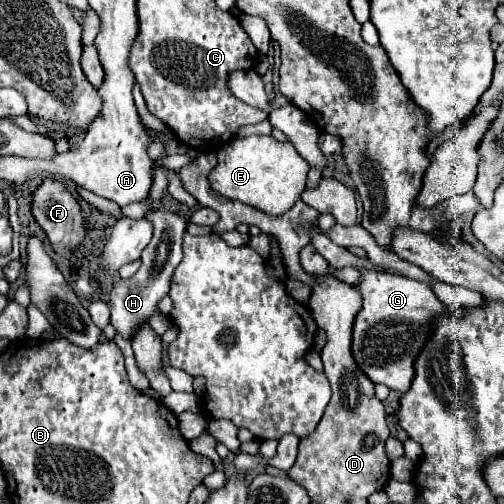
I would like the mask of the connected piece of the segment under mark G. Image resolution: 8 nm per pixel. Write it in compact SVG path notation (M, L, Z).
M361 272L363 282L357 284L363 296L363 308L355 318L353 332L353 356L359 368L375 382L385 384L391 390L407 392L413 380L415 358L423 344L427 344L433 324L439 316L451 314L451 318L463 318L463 308L445 306L433 292L429 282L411 280L401 274L385 272Z

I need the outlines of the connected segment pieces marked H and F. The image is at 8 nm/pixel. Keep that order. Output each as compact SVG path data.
M151 210L147 214L147 218L151 218L155 230L153 230L153 238L149 242L149 246L143 250L141 254L141 268L137 270L135 276L127 278L127 280L119 280L111 294L109 294L109 308L111 308L111 324L117 330L117 334L121 334L125 340L131 340L137 330L151 320L151 316L161 314L157 304L163 296L167 296L169 292L169 284L171 284L171 276L175 266L181 262L183 252L181 252L181 238L185 232L187 222L183 220L183 216L173 214L169 210Z
M45 180L33 194L33 216L37 224L47 232L47 238L55 252L67 254L73 246L79 246L87 234L87 222L79 202L71 196L71 192L55 180Z

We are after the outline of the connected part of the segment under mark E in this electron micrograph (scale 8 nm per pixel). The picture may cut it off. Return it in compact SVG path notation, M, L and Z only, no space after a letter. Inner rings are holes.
M247 136L227 142L219 152L219 164L209 174L211 188L231 200L255 206L271 216L287 212L303 194L309 164L291 142L277 142L273 136Z

